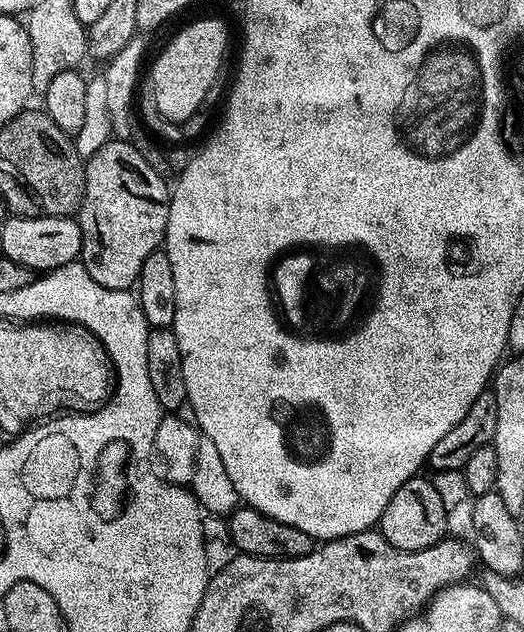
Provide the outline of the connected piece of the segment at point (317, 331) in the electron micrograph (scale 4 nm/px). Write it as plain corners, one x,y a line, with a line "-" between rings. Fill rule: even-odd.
301,240
301,244
289,244
289,248
273,252
273,260
269,260
269,280
265,283
265,300
269,300
269,312
273,312
273,320
285,336
305,340
305,344
341,344
341,340
350,340
361,332
361,328
365,328
365,324
369,324
369,316
373,316
373,312
377,312
377,304
381,304
381,284
385,284
385,268
381,268
377,252
358,246
357,240
349,240
349,244
-
302,252
307,254
313,269
306,273
306,281
301,288
301,303
298,304
298,308
305,313
302,321
292,326
287,318
289,310
284,306
286,300
277,287
277,271
281,264

